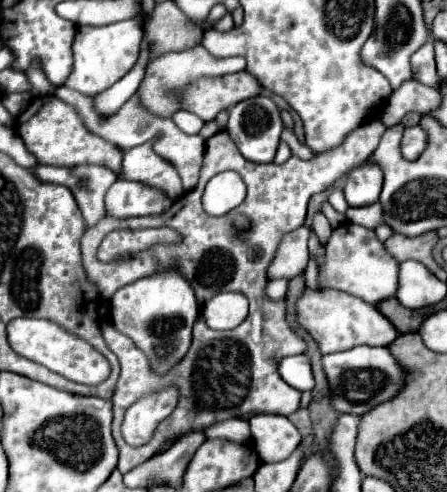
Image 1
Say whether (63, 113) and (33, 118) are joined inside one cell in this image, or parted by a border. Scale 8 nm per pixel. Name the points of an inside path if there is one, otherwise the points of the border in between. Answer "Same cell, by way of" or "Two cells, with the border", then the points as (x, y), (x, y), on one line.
Same cell, by way of (49, 121), (34, 121)

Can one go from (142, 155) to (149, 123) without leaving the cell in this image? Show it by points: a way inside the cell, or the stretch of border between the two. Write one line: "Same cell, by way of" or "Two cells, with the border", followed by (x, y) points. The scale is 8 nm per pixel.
Two cells, with the border (124, 151), (149, 143), (161, 158), (168, 160), (177, 169), (185, 193)

